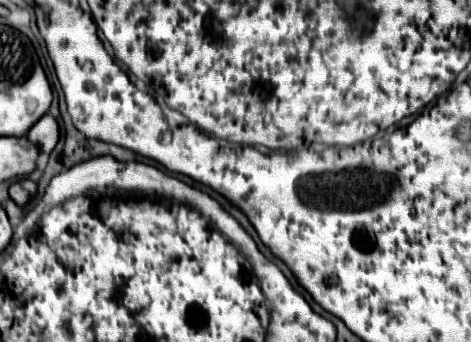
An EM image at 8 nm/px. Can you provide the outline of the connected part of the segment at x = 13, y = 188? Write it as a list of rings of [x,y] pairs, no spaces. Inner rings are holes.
[[[18,181],[10,185],[10,197],[20,207],[24,207],[32,199],[32,195],[34,195],[34,183],[30,181]]]

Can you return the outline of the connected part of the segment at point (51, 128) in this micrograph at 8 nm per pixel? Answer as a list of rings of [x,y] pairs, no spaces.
[[[46,113],[46,115],[28,131],[26,137],[28,137],[34,145],[38,145],[42,153],[50,153],[50,151],[56,147],[58,139],[60,139],[60,129],[58,129],[56,119],[54,119],[50,113]]]

